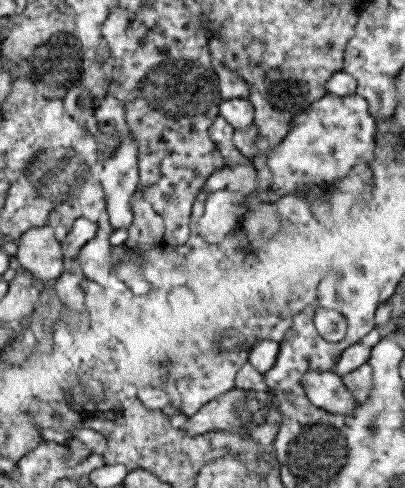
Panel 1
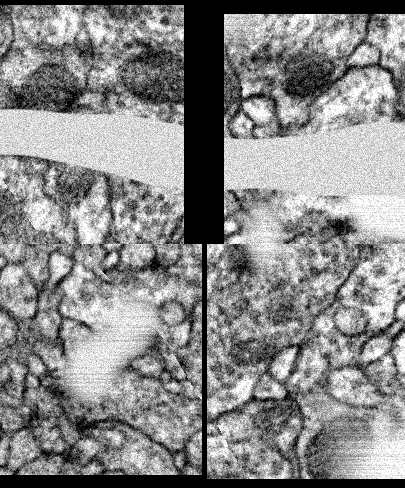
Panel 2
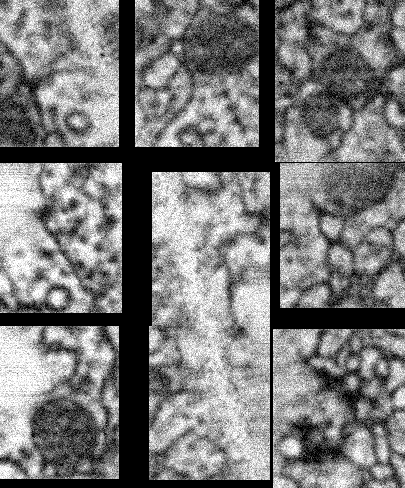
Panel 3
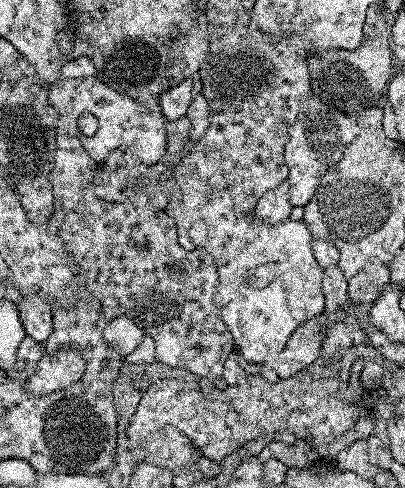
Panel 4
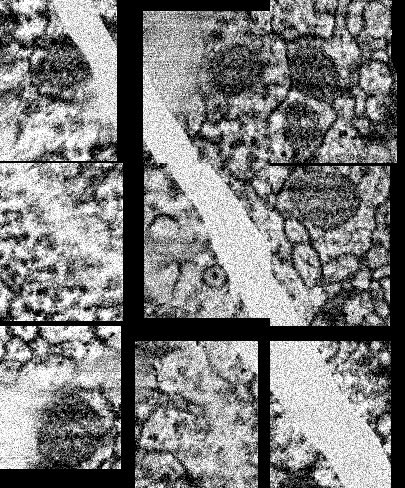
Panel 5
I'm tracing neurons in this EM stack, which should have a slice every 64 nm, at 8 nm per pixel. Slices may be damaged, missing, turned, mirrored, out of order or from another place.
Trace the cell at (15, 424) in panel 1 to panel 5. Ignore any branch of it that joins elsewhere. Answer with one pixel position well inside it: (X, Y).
(326, 475)

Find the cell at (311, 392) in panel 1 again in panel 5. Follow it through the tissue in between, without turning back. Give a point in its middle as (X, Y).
(45, 373)

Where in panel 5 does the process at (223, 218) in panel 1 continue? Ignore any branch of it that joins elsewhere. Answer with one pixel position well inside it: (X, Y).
(254, 84)

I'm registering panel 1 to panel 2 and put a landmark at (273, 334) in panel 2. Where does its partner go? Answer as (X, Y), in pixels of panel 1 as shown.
(253, 326)

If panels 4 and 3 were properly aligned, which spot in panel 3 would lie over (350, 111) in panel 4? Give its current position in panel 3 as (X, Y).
(350, 98)

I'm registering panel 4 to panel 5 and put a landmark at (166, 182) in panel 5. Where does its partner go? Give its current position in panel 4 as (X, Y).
(201, 187)

